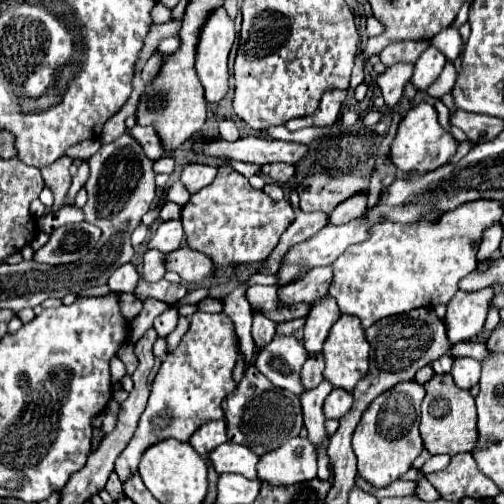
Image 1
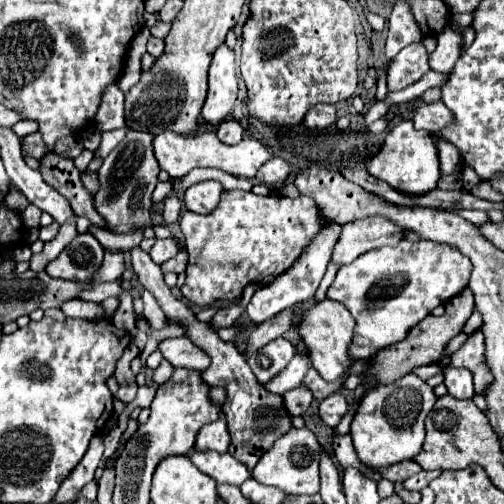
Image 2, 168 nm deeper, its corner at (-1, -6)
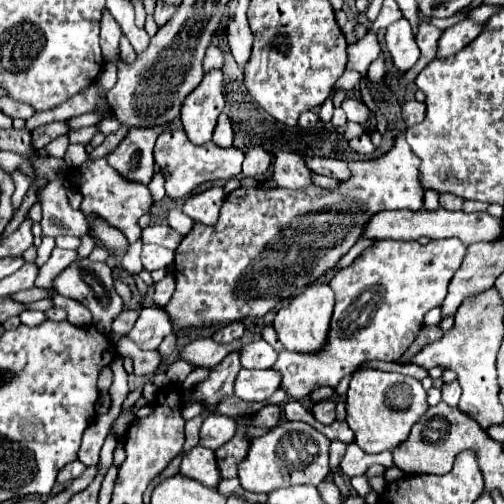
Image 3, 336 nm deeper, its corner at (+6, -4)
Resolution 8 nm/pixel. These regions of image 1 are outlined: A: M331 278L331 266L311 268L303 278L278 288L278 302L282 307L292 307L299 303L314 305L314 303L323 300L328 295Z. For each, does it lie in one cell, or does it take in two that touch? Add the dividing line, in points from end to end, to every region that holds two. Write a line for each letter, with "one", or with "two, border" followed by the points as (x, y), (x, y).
A: one

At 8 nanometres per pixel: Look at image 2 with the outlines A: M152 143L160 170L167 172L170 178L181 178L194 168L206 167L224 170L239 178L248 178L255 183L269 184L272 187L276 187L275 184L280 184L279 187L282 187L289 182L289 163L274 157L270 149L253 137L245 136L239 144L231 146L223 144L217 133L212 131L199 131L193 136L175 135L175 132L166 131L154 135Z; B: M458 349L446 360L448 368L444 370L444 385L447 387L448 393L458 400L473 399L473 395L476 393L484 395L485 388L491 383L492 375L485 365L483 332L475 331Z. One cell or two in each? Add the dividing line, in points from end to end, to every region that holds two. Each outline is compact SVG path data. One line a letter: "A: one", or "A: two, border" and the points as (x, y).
A: two, border (273, 158), (268, 160), (255, 173), (253, 180)
B: two, border (448, 367), (464, 366), (468, 368), (473, 376), (474, 390), (476, 392)

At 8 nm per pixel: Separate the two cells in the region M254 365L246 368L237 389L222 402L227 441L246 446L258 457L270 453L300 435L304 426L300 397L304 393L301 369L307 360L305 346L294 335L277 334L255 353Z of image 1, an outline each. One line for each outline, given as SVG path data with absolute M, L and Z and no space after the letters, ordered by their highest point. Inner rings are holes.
M277 334L255 353L254 365L274 386L297 396L304 393L301 369L307 360L305 346L294 335Z
M249 366L237 389L222 402L227 427L227 441L246 446L258 457L270 453L300 435L304 426L300 397L274 386L255 366Z

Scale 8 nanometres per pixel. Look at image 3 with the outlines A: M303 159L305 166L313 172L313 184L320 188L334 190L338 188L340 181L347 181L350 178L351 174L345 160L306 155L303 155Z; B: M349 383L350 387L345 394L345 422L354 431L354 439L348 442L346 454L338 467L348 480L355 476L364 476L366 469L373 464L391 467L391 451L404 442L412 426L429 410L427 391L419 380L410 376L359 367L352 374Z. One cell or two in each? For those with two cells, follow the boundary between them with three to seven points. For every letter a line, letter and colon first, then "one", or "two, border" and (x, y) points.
A: two, border (313, 173), (328, 175), (339, 181)
B: two, border (353, 441), (367, 453), (376, 453), (384, 449), (390, 451)

